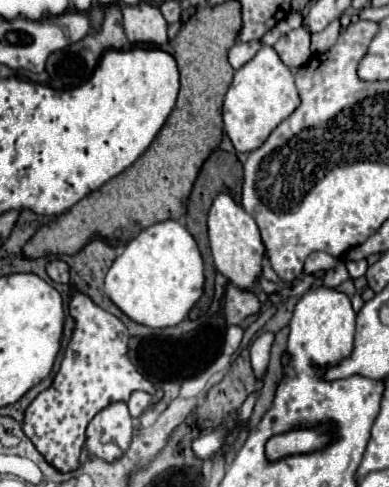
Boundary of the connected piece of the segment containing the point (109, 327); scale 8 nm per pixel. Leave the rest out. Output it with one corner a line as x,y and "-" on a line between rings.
73,293
69,313
75,319
75,331
53,385
39,393
25,411
25,435
37,451
57,469
73,471
79,467
79,453
85,445
85,425
109,403
127,401
137,389
155,393
149,383
127,357
127,327
109,311
97,307
87,295

